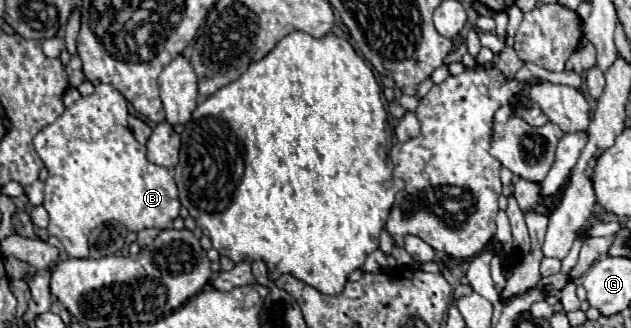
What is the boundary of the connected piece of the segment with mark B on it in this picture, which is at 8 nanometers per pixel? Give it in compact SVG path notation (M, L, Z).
M97 85L91 95L81 95L63 115L41 129L33 137L33 145L45 163L49 177L45 181L45 201L43 207L49 213L49 235L57 237L69 257L89 257L87 237L89 233L105 221L119 221L129 227L129 231L141 231L143 227L171 229L173 219L179 215L177 185L169 169L149 163L147 149L137 143L127 127L127 101L113 85Z

